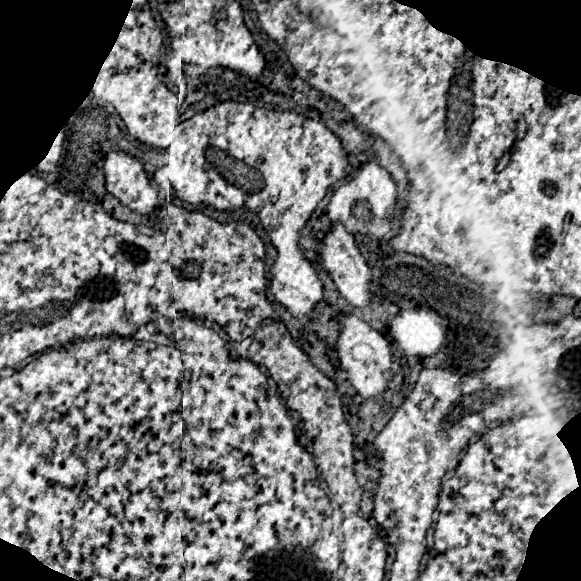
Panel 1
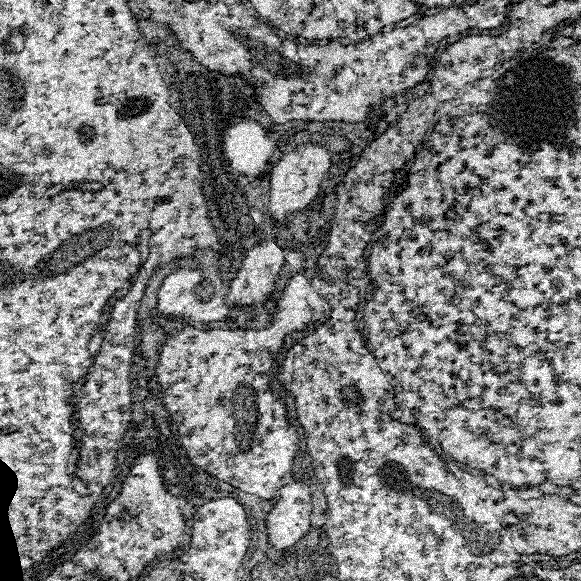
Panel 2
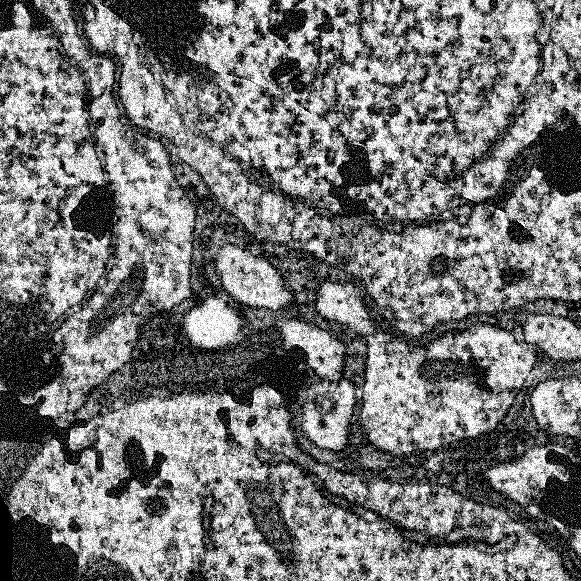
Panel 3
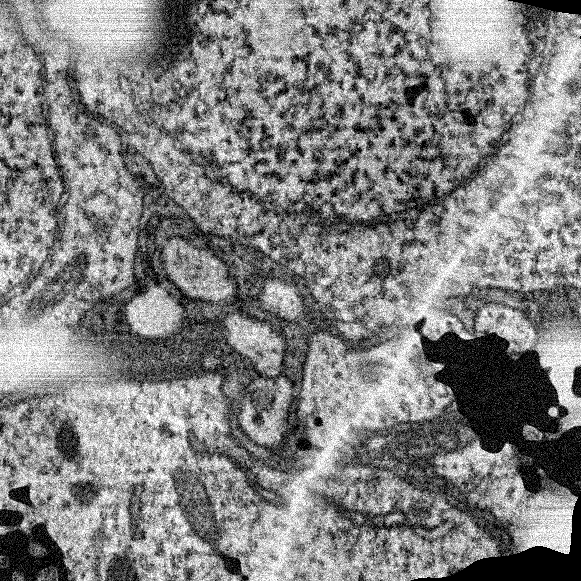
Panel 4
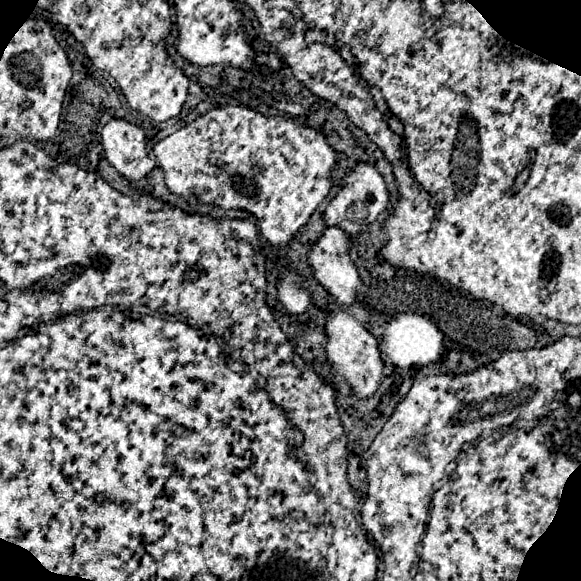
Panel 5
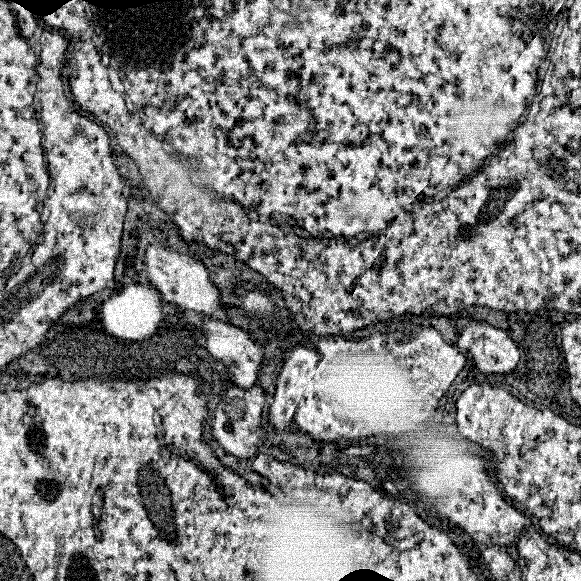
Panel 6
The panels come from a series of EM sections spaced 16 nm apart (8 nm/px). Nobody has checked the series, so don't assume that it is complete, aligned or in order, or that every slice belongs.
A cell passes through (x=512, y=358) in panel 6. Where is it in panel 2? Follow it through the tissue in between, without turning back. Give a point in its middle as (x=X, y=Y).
(x=288, y=521)

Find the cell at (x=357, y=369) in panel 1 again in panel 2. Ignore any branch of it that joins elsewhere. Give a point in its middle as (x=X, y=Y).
(x=294, y=183)

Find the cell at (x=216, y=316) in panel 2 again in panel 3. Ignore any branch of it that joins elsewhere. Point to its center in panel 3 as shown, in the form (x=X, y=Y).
(x=329, y=405)

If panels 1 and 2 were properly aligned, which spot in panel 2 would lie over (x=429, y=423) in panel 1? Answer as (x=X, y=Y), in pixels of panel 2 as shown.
(x=316, y=86)

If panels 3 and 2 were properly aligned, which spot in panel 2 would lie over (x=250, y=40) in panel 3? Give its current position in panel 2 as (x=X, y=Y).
(x=518, y=196)

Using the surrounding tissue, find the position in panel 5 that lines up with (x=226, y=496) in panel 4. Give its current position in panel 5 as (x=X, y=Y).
(x=434, y=145)

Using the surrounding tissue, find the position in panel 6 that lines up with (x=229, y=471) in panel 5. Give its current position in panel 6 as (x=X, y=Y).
(x=245, y=119)

